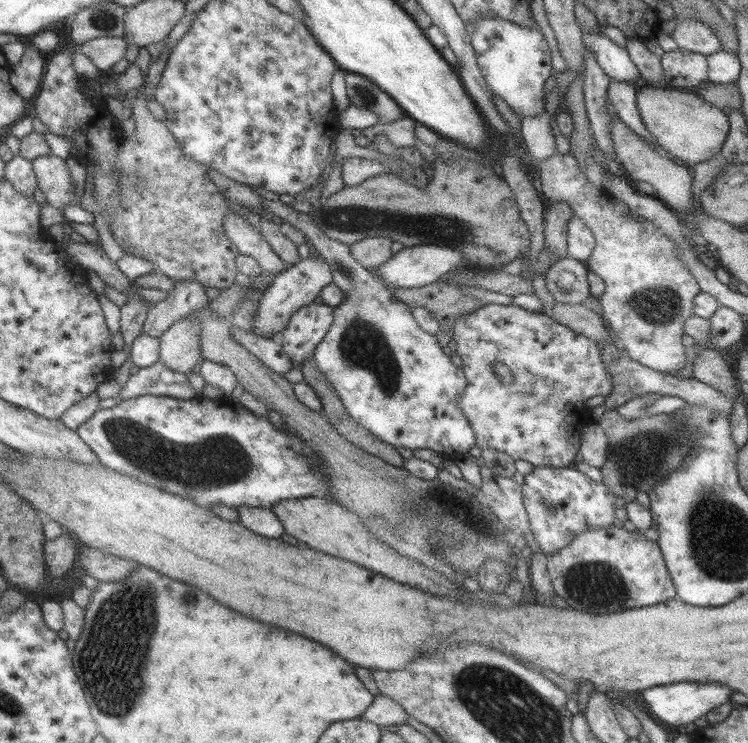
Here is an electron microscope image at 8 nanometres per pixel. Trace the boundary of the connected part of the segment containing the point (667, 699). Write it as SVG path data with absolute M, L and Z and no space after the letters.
M677 682L661 686L652 686L642 690L640 702L651 714L667 724L686 727L689 722L701 718L709 710L713 710L719 704L731 701L732 690L721 684L703 684L701 682Z

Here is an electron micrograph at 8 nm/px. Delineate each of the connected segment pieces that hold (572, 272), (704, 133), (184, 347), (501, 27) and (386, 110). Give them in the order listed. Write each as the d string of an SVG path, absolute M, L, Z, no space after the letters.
M570 257L557 260L544 273L545 288L553 300L579 304L589 296L588 269L585 264Z
M643 81L637 87L635 105L645 129L653 136L661 151L682 164L693 166L695 163L711 160L720 153L729 133L725 112L695 96L690 90Z
M185 316L174 322L159 336L159 361L181 374L189 372L201 361L197 318Z
M481 17L468 32L475 62L493 95L500 96L520 119L545 112L543 84L551 76L551 56L543 34L501 17Z
M345 71L344 83L350 104L373 111L381 123L393 123L406 116L389 94L364 76Z

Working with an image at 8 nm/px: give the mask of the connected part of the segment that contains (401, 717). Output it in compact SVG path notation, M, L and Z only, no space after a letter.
M381 692L373 696L372 703L361 716L363 720L372 722L378 727L407 723L406 717L405 710L395 700L391 700L389 696L385 696Z

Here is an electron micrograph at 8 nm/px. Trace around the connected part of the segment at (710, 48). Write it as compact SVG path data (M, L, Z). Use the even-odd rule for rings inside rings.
M688 19L676 24L670 36L679 49L709 55L721 51L721 45L718 44L718 38L715 35L717 30L715 27Z

